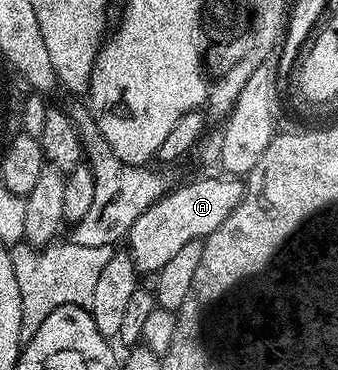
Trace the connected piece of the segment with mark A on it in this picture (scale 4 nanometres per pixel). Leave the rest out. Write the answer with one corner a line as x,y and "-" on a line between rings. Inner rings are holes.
231,175
218,176
199,177
176,189
174,186
164,193
160,201
153,203
153,207
146,209
137,223
133,223
125,238
125,249
140,274
158,273
165,263
169,263
169,259
173,259
173,255
177,255
177,251
181,251
181,247
185,247
185,243
203,241
217,231
229,215
233,215
243,198
244,182

